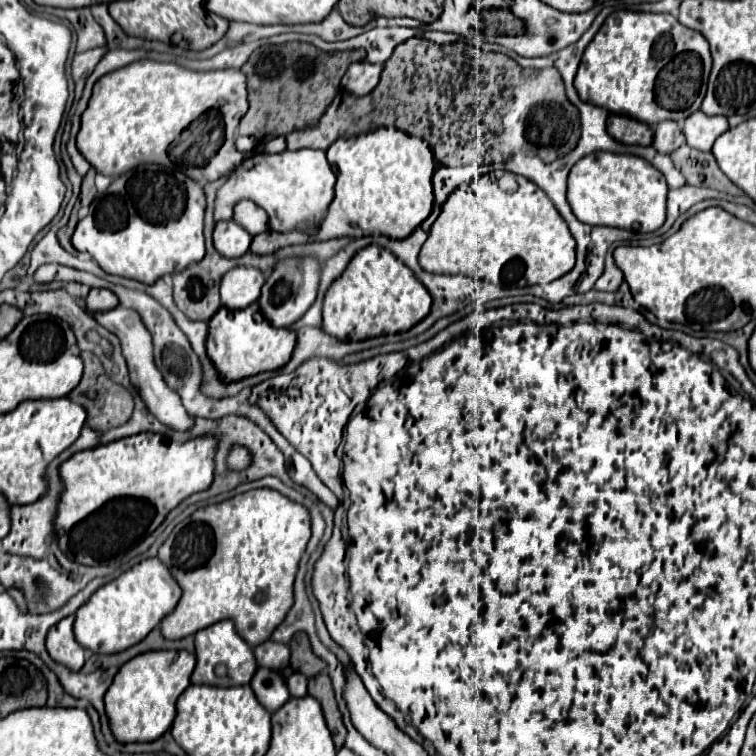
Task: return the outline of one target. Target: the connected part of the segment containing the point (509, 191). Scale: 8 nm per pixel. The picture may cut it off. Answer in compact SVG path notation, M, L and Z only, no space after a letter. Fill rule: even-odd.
M495 170L449 194L425 240L419 264L435 274L465 274L503 288L549 284L575 266L575 240L551 198L525 176Z

